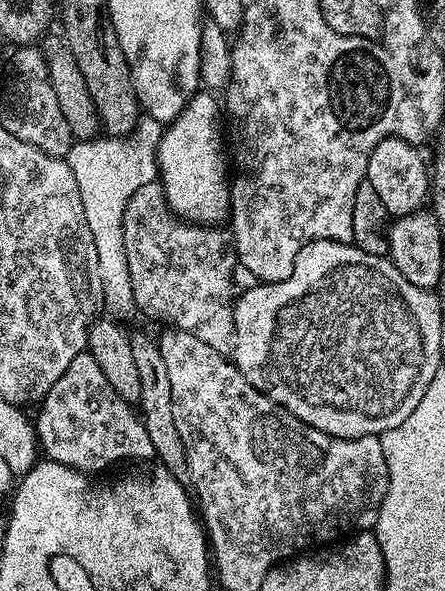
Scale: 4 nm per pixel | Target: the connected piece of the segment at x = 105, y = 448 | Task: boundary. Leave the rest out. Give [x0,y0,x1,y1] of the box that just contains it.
[33,351,155,474]

